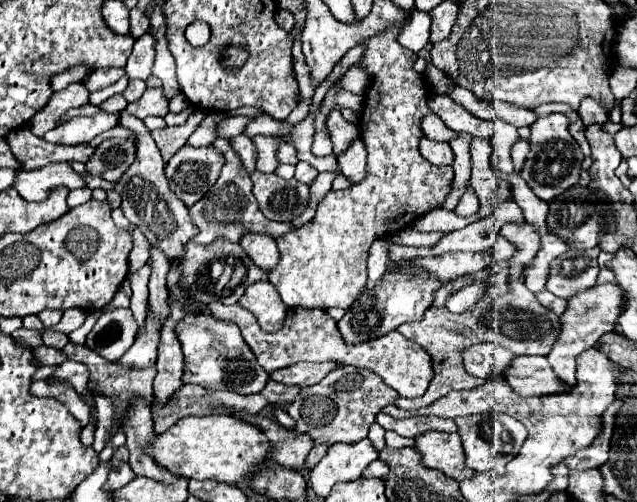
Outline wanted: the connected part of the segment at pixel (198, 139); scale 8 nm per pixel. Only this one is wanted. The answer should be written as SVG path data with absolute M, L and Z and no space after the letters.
M209 114L198 126L199 128L190 135L187 146L209 146L217 137L217 124L221 118L223 116L219 116L219 114Z

